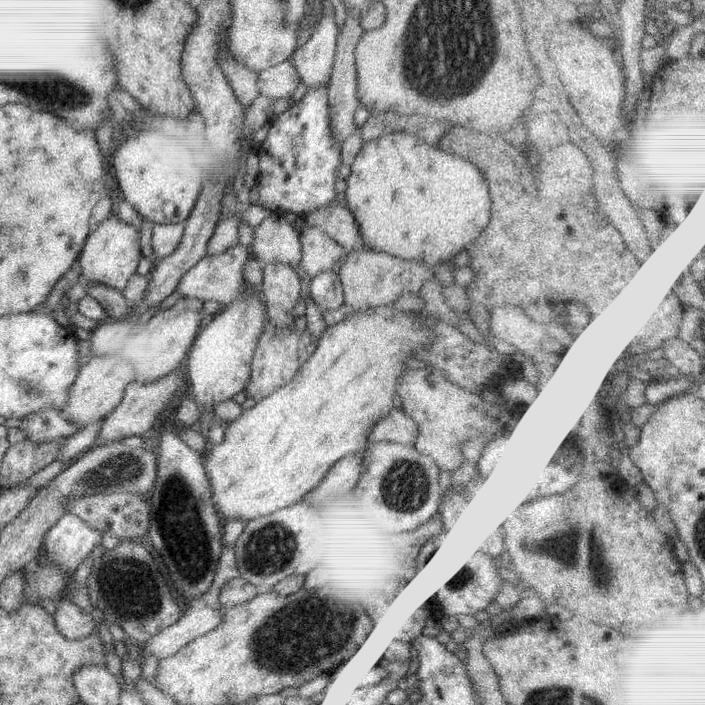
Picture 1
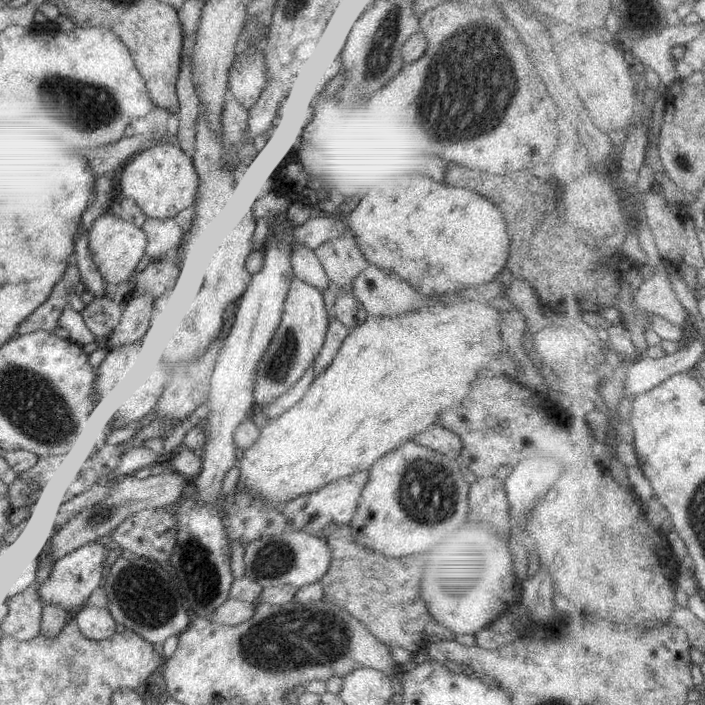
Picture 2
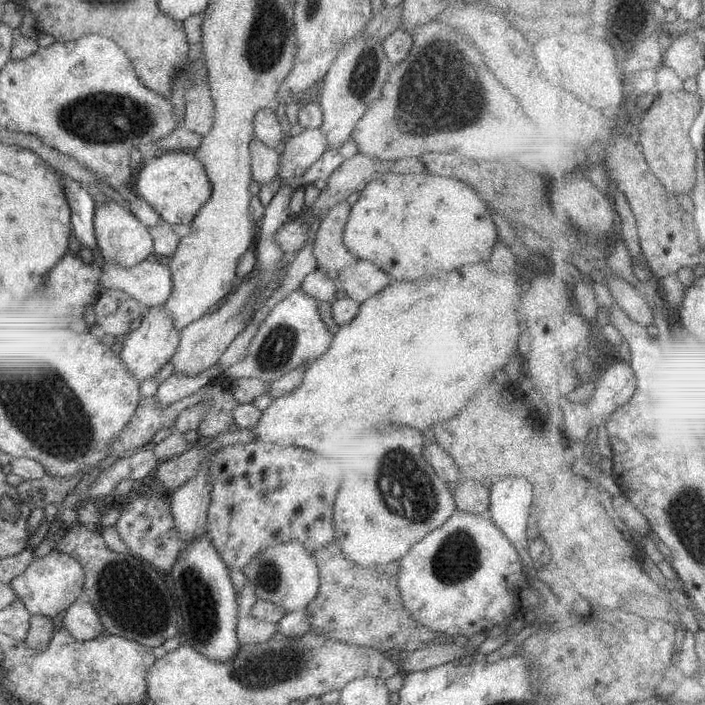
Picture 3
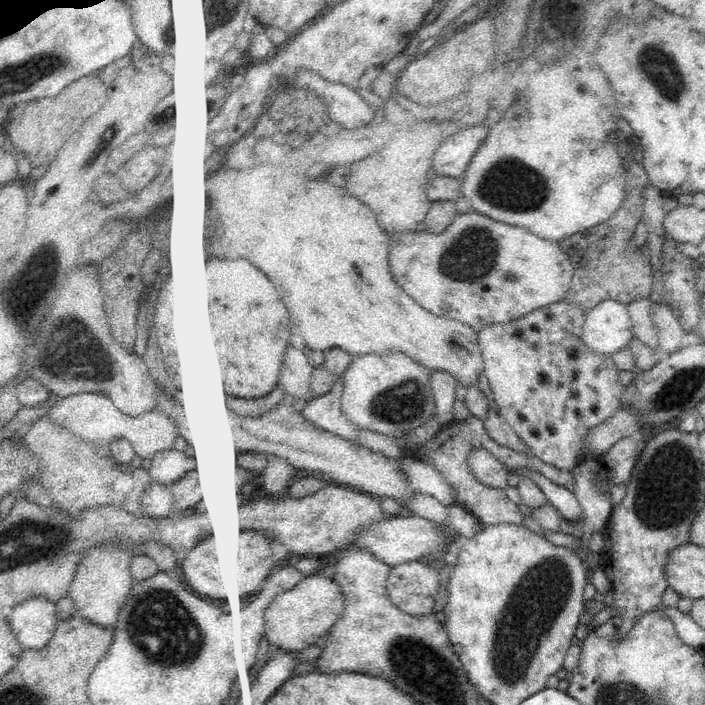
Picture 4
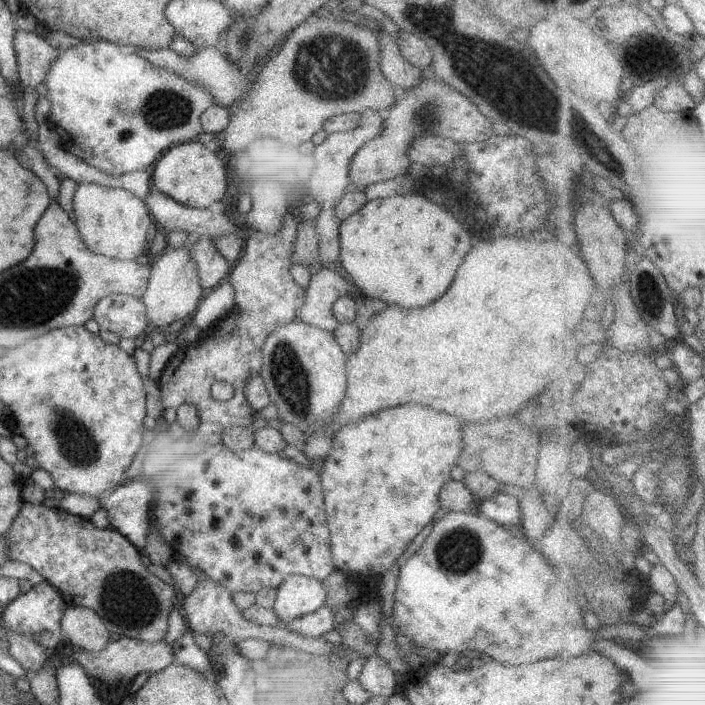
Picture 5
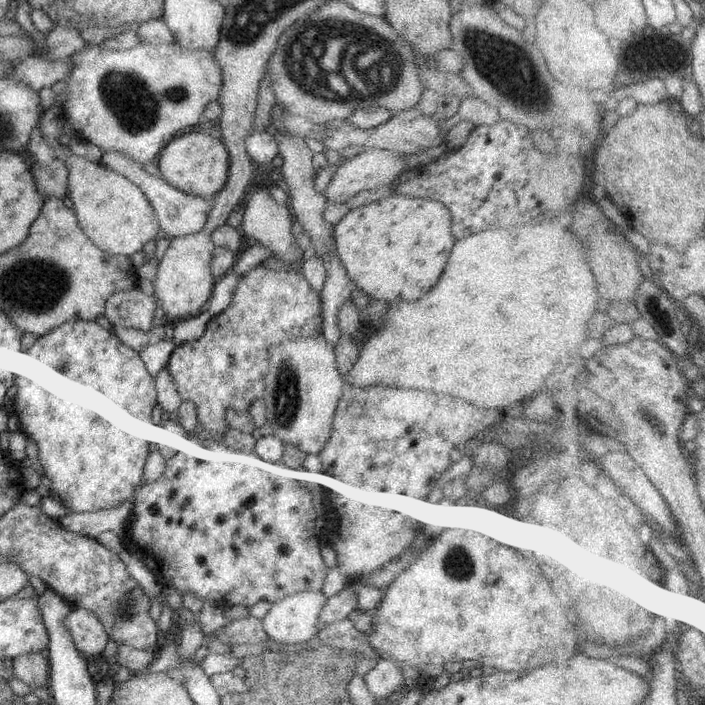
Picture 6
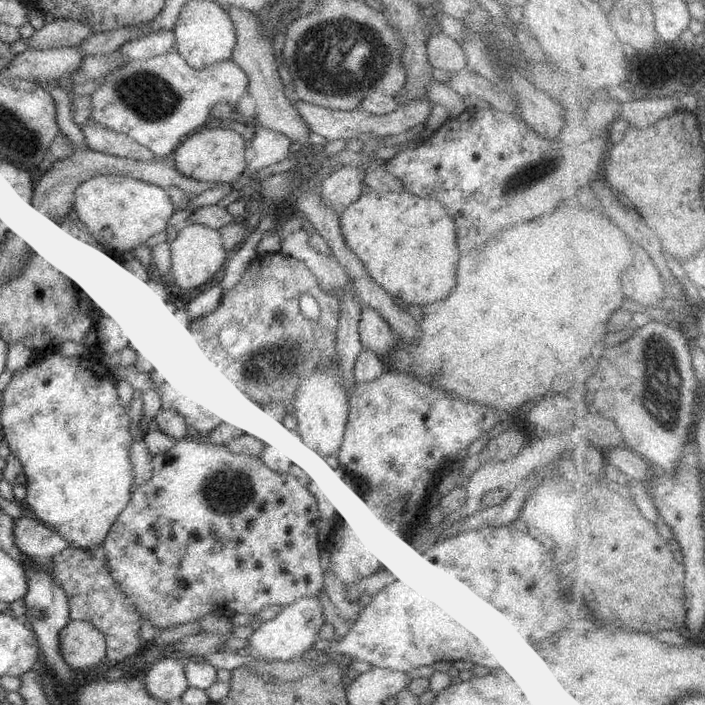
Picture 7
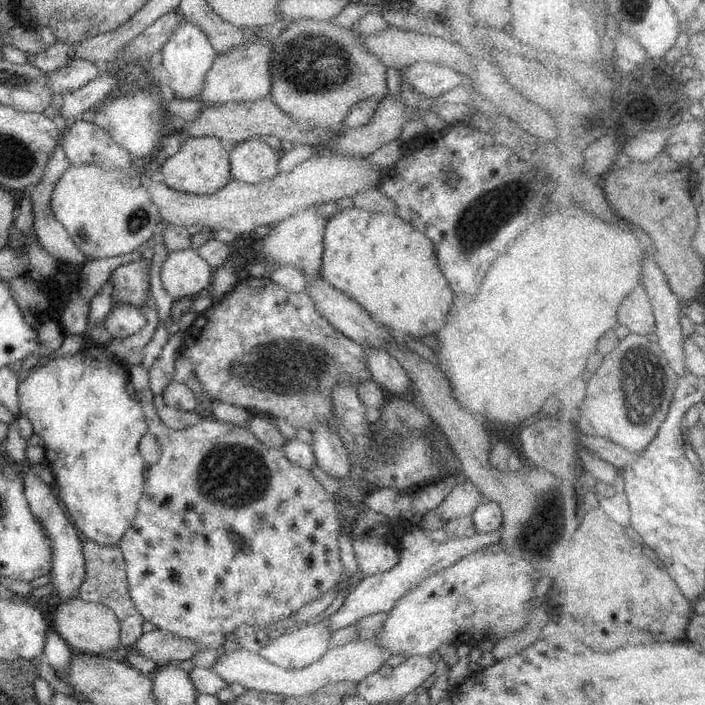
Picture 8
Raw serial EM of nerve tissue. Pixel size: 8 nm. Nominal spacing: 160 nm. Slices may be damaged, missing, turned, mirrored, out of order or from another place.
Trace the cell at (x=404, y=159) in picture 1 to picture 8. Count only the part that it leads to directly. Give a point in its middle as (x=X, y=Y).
(x=390, y=271)

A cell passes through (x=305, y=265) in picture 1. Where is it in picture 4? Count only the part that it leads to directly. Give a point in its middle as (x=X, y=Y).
(x=254, y=408)

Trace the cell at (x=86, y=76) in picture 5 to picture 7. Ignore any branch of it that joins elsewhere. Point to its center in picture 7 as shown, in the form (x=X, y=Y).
(x=159, y=102)

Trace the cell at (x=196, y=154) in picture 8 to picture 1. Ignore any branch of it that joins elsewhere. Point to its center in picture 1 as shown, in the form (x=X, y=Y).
(x=158, y=178)

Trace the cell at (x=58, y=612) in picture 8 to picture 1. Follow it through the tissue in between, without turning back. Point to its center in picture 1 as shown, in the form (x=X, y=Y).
(x=72, y=624)

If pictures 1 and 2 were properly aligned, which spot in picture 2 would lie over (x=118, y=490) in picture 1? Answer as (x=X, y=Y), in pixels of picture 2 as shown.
(x=135, y=511)

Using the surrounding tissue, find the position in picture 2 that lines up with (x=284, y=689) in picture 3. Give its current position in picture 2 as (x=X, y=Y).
(x=286, y=668)

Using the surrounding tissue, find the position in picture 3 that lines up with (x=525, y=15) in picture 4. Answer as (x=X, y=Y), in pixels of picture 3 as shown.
(x=623, y=603)

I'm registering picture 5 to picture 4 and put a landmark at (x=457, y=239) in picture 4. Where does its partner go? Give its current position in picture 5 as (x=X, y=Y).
(x=421, y=490)

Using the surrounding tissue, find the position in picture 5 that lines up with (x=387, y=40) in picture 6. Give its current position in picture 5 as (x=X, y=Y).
(x=366, y=41)

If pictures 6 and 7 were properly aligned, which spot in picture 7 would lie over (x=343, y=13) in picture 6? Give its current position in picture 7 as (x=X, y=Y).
(x=340, y=9)

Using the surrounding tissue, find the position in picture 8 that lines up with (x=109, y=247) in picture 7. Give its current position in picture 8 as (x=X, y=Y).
(x=93, y=259)

